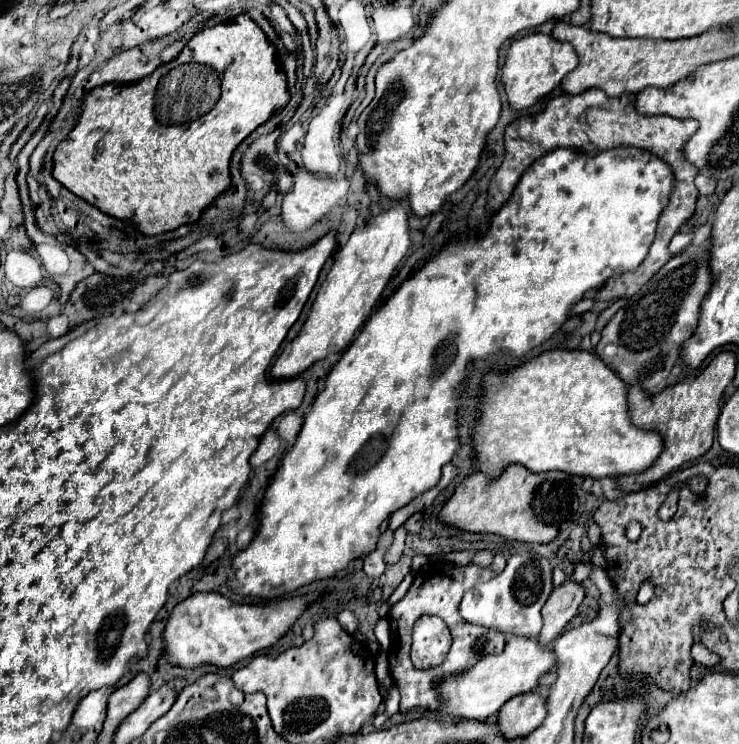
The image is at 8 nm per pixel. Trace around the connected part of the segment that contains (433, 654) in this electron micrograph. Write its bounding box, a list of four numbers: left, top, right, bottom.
[410,615,451,669]

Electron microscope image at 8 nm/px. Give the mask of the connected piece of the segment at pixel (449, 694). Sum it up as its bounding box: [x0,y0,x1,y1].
[437,637,557,719]

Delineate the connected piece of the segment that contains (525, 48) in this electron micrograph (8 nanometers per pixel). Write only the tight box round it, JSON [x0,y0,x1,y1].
[503,33,577,111]

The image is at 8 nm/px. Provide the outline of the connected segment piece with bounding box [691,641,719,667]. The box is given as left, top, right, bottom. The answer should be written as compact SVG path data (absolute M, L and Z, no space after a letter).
M695 643L693 645L693 649L691 649L691 657L693 657L693 661L695 663L701 663L701 665L705 665L705 667L713 667L713 665L717 665L717 661L719 661L719 657L717 655L713 655L713 653L709 653L705 647L703 647L703 643Z

